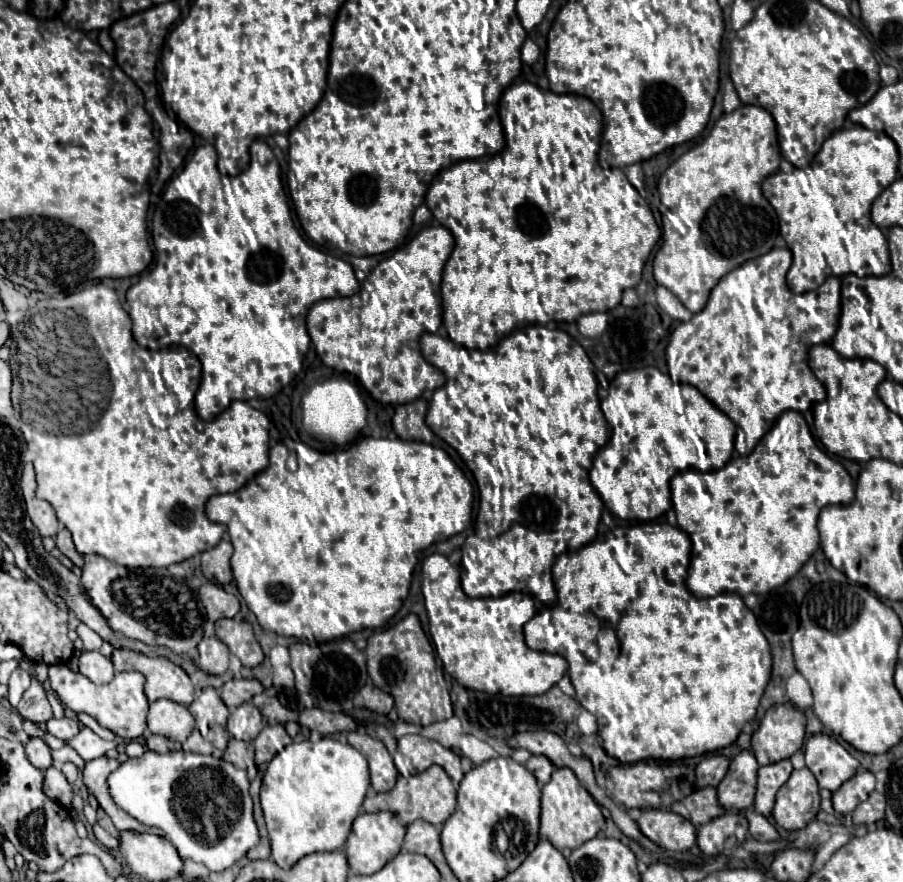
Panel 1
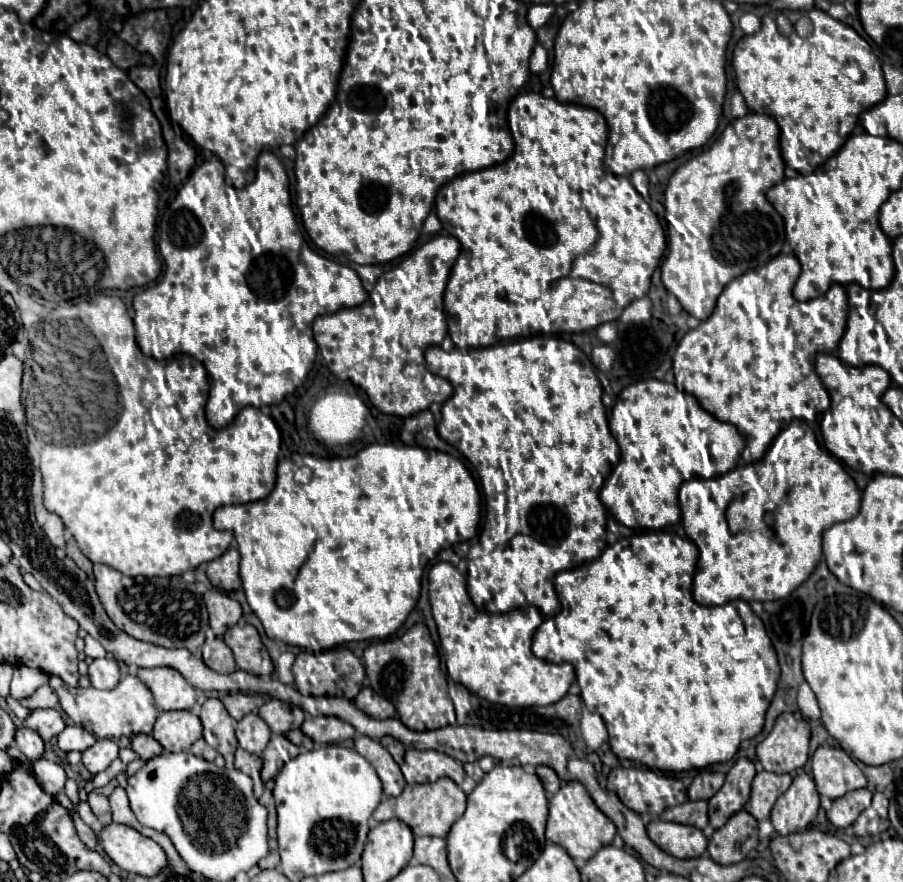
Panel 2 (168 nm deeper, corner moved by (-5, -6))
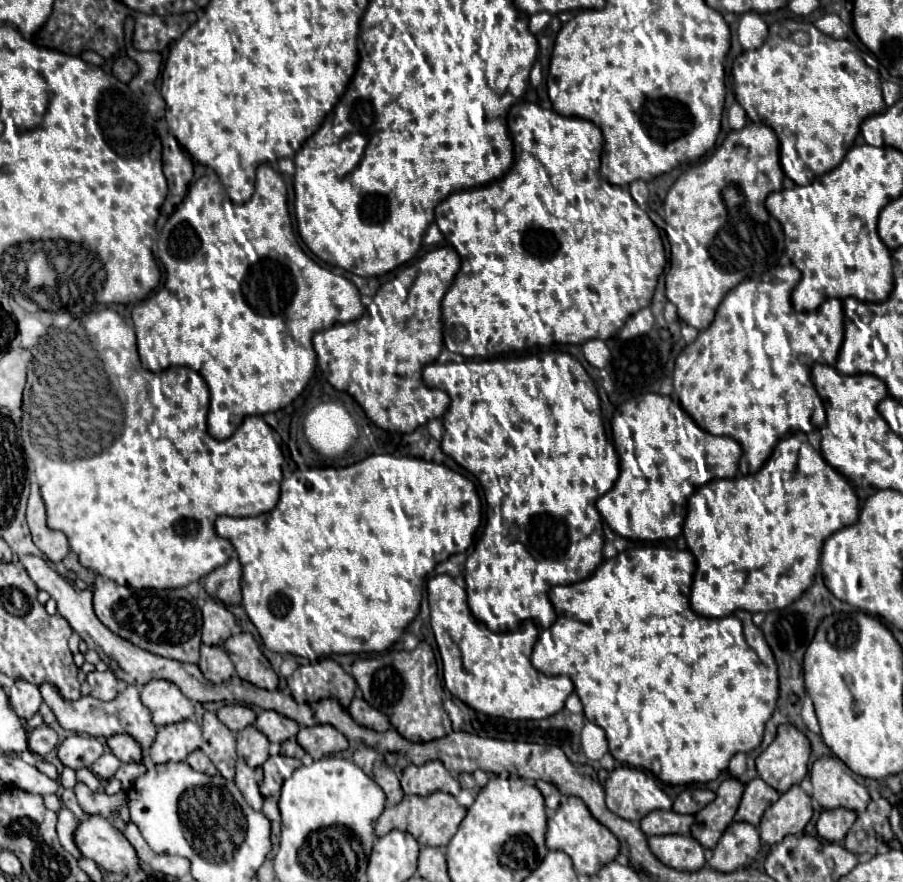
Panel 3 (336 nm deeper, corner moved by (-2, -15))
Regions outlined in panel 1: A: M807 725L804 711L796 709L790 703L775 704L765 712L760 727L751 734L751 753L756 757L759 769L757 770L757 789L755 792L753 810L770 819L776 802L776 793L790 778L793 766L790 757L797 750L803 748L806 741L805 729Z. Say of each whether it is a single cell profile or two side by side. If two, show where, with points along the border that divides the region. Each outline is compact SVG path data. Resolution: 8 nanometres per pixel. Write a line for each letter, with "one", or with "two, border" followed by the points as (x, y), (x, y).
A: two, border (788, 759), (785, 758), (759, 766)

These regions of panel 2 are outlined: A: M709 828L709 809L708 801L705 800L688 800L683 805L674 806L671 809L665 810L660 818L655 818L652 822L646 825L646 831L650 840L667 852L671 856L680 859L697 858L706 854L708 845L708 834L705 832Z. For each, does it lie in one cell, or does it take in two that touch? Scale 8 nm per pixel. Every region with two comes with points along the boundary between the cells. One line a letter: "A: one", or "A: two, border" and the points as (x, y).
A: two, border (659, 818), (694, 825), (704, 831)

